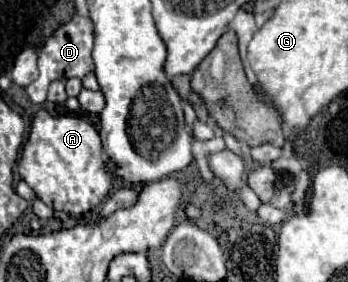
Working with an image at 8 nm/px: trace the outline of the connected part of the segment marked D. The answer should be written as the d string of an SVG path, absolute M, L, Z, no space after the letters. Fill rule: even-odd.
M71 17L67 23L59 25L51 37L45 39L41 51L39 51L39 77L27 87L27 93L33 103L43 103L47 99L47 87L55 79L69 79L69 77L85 77L89 71L93 71L93 21L89 17Z

